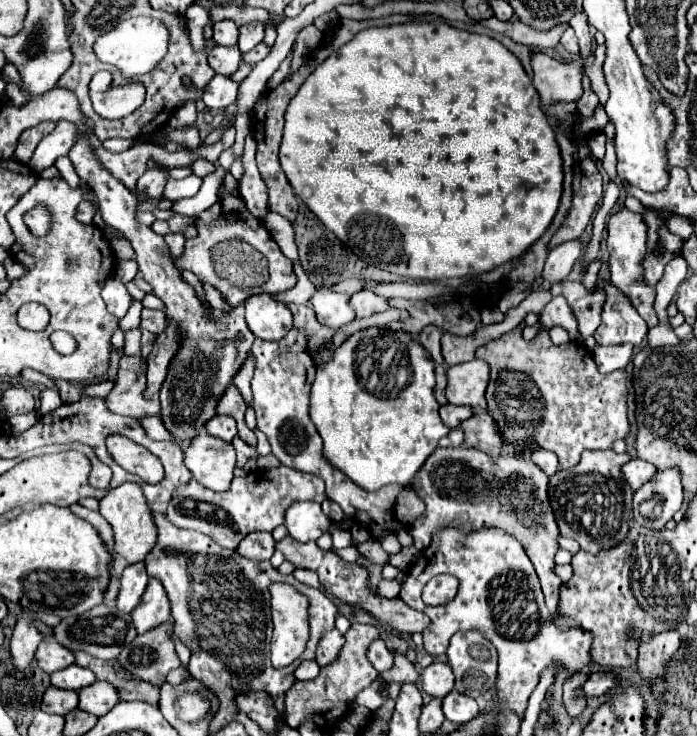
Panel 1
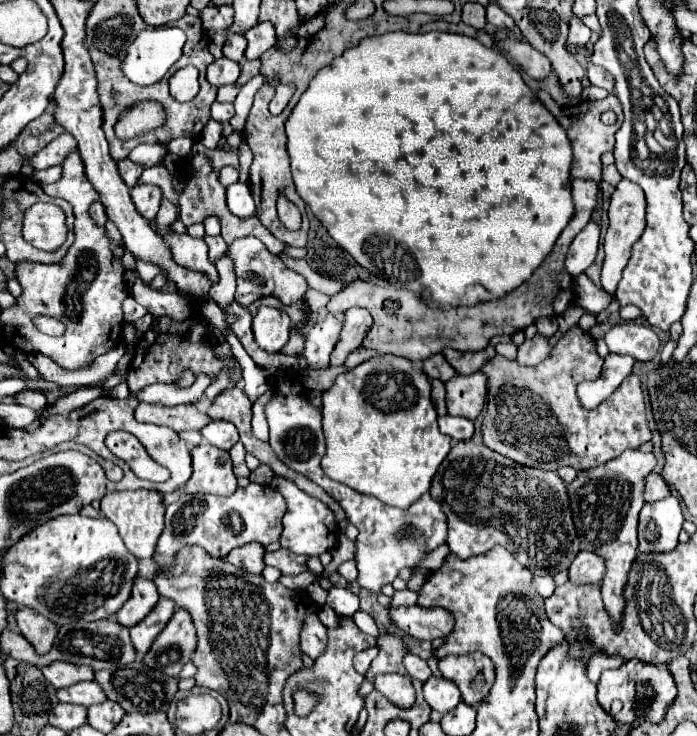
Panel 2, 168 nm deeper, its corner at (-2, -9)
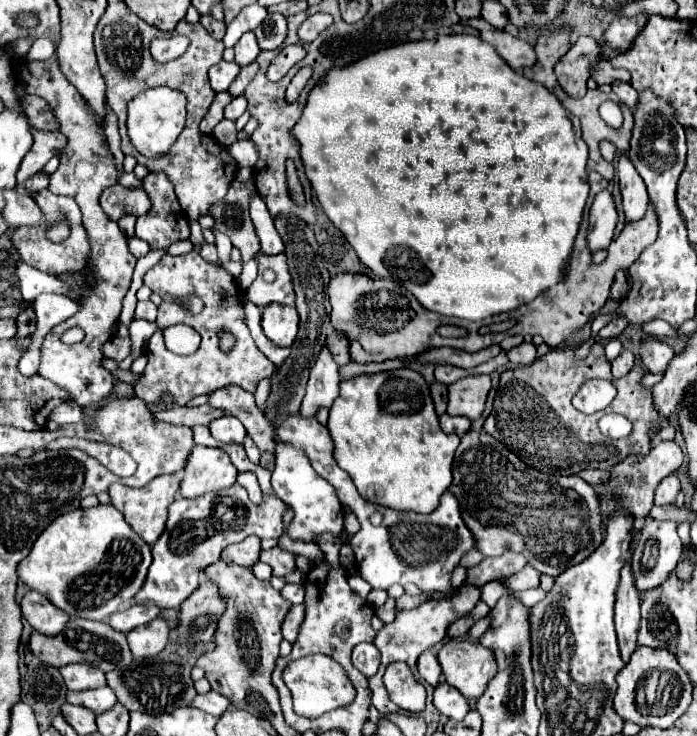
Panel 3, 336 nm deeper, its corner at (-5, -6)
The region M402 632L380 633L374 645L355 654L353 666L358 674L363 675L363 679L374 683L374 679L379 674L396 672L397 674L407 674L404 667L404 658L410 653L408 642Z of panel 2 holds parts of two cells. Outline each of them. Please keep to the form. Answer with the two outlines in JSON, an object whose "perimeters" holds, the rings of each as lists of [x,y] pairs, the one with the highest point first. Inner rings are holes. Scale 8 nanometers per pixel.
{"perimeters":[[[[386,632],[380,633],[374,645],[378,648],[376,658],[372,660],[370,667],[363,675],[363,679],[374,683],[374,679],[379,674],[387,674],[396,672],[397,674],[407,674],[406,667],[404,667],[404,658],[410,653],[408,642],[402,642],[405,639],[402,632]]],[[[372,645],[370,648],[362,650],[355,654],[353,659],[353,666],[356,669],[356,672],[361,675],[366,675],[366,671],[374,658],[376,658],[378,648],[375,645]]]]}

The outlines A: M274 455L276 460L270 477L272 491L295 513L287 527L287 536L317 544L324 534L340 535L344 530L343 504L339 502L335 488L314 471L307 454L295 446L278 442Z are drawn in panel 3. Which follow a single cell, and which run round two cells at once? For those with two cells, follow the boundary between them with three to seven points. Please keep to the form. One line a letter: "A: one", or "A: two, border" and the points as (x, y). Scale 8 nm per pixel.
A: one

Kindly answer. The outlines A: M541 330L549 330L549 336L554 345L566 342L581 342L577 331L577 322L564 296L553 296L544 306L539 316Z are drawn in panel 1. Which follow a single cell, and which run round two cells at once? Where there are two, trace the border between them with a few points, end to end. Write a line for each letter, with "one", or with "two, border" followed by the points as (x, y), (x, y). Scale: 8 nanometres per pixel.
A: two, border (548, 329), (553, 324), (559, 324), (568, 333), (570, 341)

